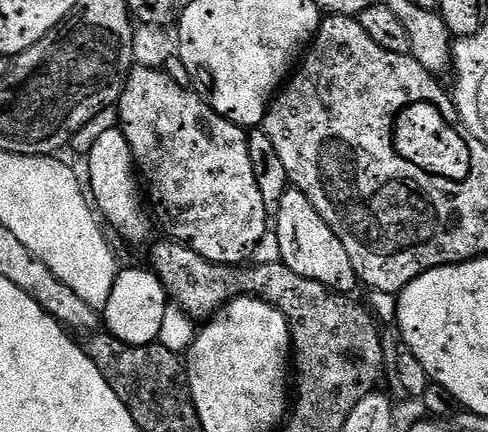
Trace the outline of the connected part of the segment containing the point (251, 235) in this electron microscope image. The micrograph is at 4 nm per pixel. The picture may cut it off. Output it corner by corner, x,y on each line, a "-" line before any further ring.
143,66
137,67
130,71
130,75
128,76
128,80
126,81
126,87
124,88
124,92
118,97
118,101
116,103
116,111
118,110
118,122
117,125
124,132
124,136
128,140
128,144
132,148
132,156
134,157
134,165
136,167
137,173
140,175
141,181
144,183
144,194
148,199
149,205
152,207
154,205
153,213
156,215
158,213
158,218
162,221
162,226
167,230
169,237
173,239
173,241
182,243
183,246
186,246
192,252
196,252
201,258
204,260
208,260
209,262
215,262
217,266
232,266
235,268
241,267
243,263
247,260
253,259
254,250
260,244
260,240
266,235
268,232
268,226
266,226
266,221
268,221
268,215
266,213
266,205
264,204
264,196
260,196
260,184
256,184
256,172
252,168
252,156
248,152
248,142
247,142
247,131
243,129
243,127
237,126
235,122
229,122
226,118
222,118
220,115
215,112
210,105
205,102
202,97
198,93
196,93
193,89
186,89
181,87
180,84
176,84
176,82
169,78
169,76
163,72
162,70
149,70
148,68
144,68

